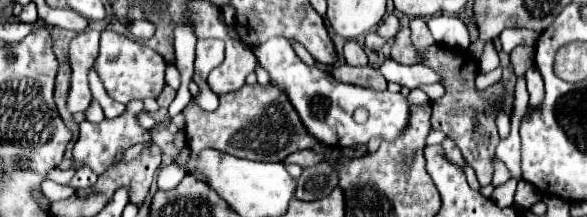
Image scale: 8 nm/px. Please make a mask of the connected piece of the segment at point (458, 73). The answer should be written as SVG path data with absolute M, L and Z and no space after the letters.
M407 25L401 27L401 31L397 33L397 37L391 43L391 59L395 59L397 63L403 63L403 65L415 65L415 63L429 65L441 77L439 83L445 87L445 95L441 99L433 101L433 105L431 105L431 109L433 109L431 125L433 125L433 129L443 131L449 139L453 139L457 143L463 157L475 169L479 183L489 185L493 171L495 171L495 167L493 167L495 147L499 143L495 119L497 119L497 113L503 111L505 85L499 81L483 91L477 89L475 79L479 75L479 67L477 67L477 61L467 51L459 51L449 45L433 45L433 47L427 47L423 53L419 53L411 41L411 29Z

